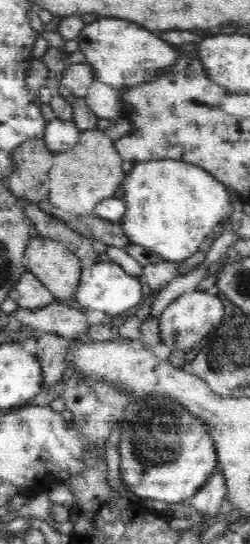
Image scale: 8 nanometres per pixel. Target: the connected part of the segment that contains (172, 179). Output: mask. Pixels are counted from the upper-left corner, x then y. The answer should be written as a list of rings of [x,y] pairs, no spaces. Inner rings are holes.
[[[169,158],[135,163],[122,183],[127,212],[121,228],[129,242],[153,251],[165,261],[189,258],[210,237],[215,224],[232,214],[230,193],[210,172]]]

